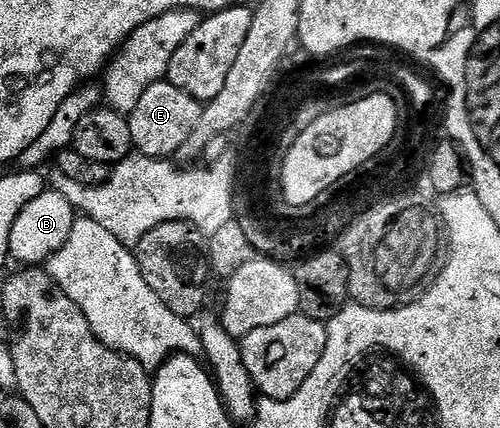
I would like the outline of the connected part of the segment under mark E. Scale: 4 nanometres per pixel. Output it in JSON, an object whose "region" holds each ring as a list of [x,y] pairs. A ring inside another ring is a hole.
{"region":[[[166,80],[153,84],[153,88],[145,88],[145,96],[141,96],[137,108],[129,116],[134,149],[145,157],[170,159],[178,155],[179,149],[193,136],[197,124],[201,124],[204,103],[198,102],[189,92],[181,92]]]}

